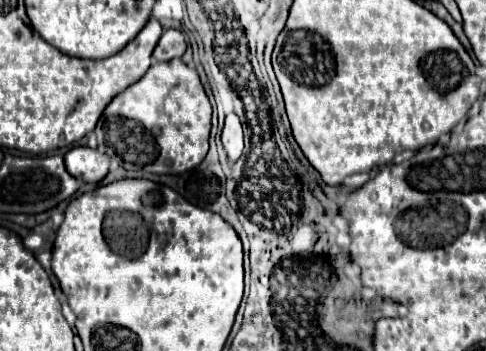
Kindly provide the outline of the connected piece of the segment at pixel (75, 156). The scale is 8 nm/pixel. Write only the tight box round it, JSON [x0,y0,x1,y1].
[66,147,110,183]

